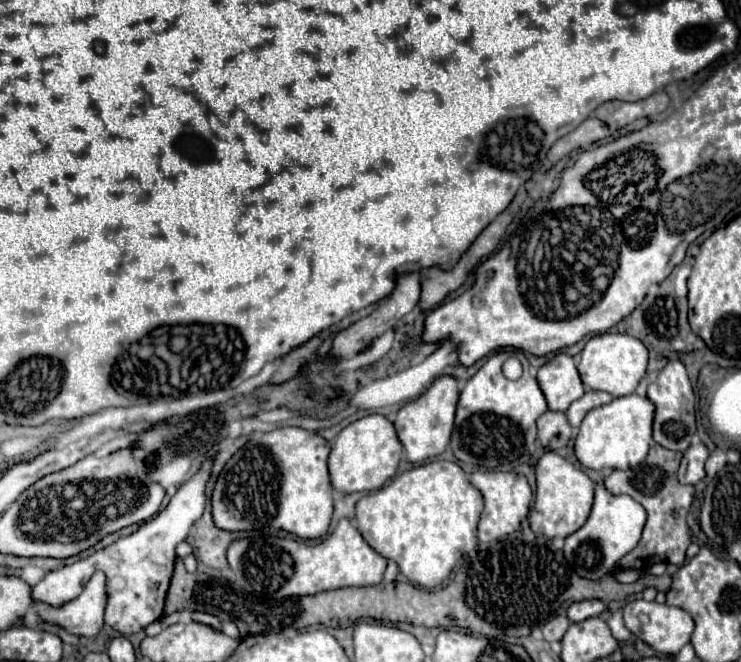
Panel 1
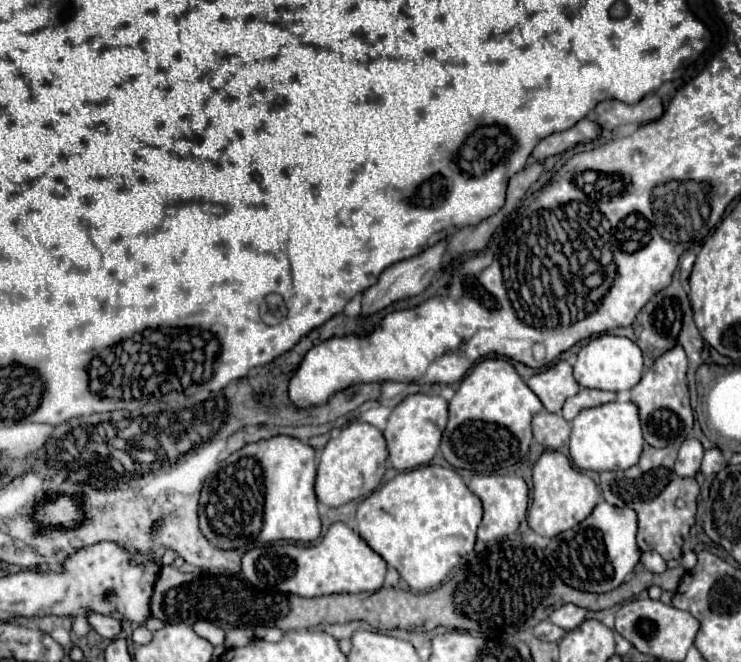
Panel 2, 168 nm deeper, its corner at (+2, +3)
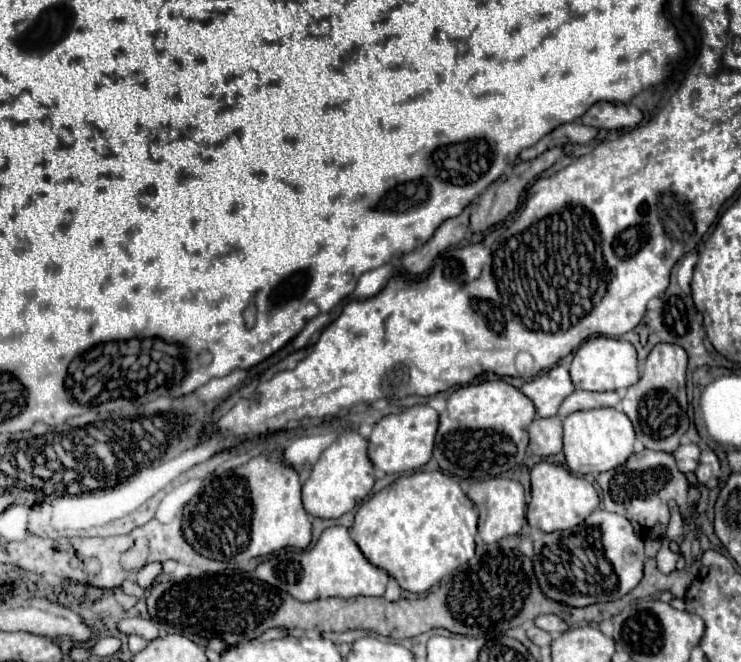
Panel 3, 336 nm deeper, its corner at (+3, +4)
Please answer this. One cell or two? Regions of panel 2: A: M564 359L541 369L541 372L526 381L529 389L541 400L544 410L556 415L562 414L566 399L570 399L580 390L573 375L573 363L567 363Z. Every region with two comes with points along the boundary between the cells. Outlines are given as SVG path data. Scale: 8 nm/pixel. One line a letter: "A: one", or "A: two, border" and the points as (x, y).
A: one

